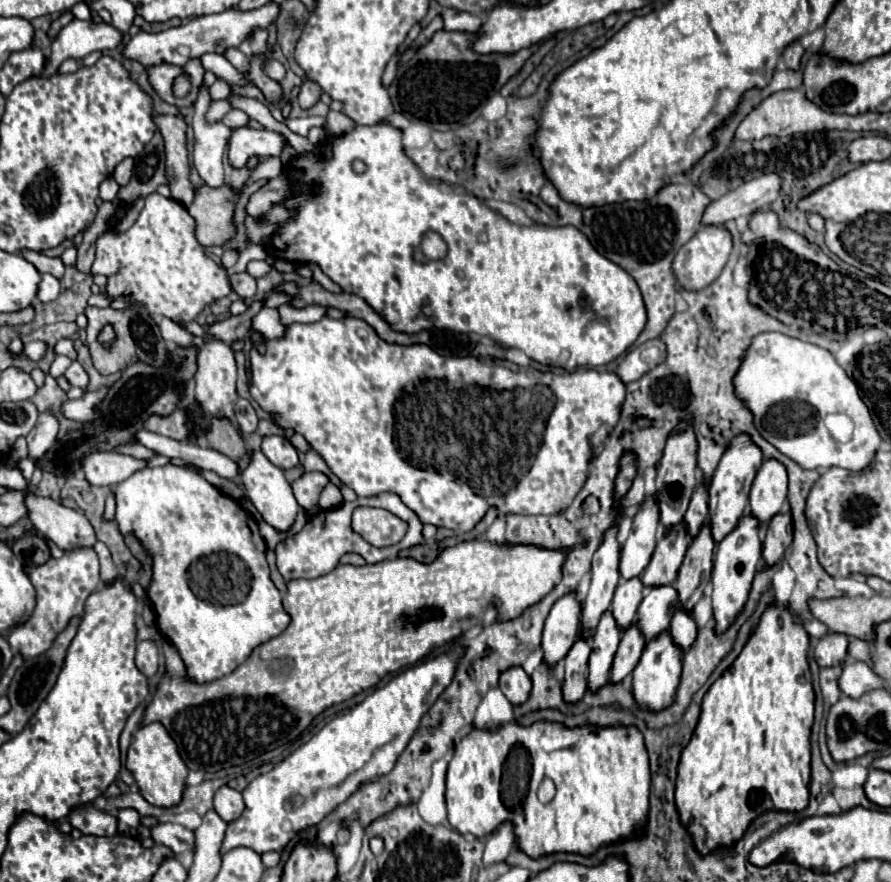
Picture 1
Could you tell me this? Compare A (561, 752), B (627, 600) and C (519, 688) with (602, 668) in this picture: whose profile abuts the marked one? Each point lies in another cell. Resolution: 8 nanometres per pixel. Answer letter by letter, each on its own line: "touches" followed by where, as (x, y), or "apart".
A: apart
B: touches (615, 621)
C: apart

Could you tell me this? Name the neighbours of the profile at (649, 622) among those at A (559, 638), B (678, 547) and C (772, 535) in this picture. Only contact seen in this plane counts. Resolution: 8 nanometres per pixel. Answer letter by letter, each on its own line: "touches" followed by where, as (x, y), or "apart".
A: apart
B: touches (659, 586)
C: apart

